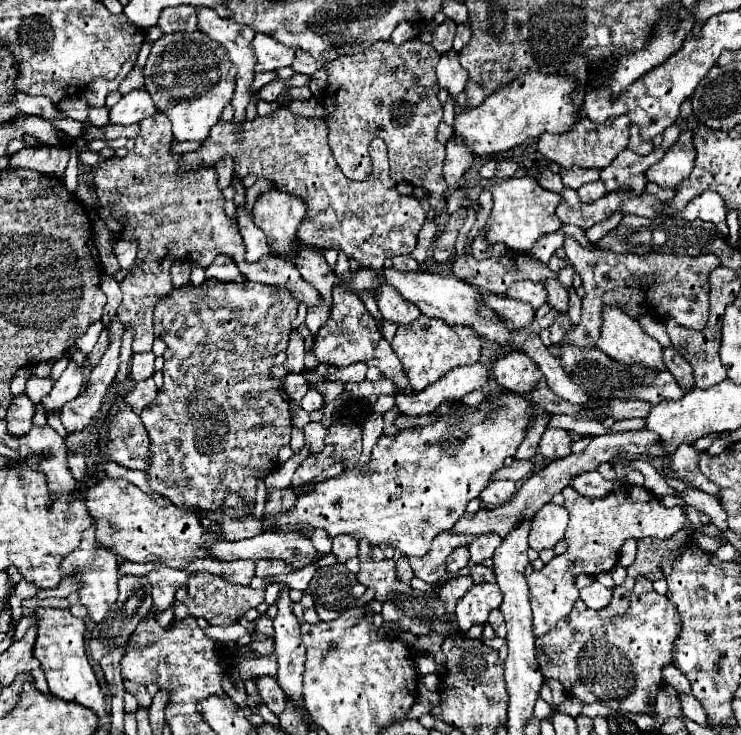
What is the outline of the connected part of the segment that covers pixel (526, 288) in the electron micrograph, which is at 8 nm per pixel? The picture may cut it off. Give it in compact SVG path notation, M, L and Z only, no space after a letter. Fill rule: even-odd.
M516 281L510 285L510 289L506 291L506 297L518 299L518 301L528 301L534 309L538 309L540 305L546 303L546 291L542 283L534 283L534 281Z

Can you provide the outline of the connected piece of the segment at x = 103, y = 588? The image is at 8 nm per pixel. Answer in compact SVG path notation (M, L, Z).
M94 529L86 531L86 537L82 539L82 543L70 553L70 557L66 557L66 561L62 563L62 569L70 569L76 571L72 577L82 581L82 589L78 591L80 595L80 603L88 607L92 621L102 621L104 615L112 609L112 605L118 599L118 585L116 585L116 577L118 577L118 563L116 563L116 555L106 549L100 547L94 535Z

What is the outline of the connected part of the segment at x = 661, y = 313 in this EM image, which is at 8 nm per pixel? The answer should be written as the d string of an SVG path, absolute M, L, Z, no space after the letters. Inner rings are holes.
M568 237L564 243L568 263L582 277L586 297L582 299L582 317L562 339L562 343L578 347L596 347L602 327L600 307L618 307L626 315L638 319L640 315L650 315L658 321L672 317L676 325L702 331L708 321L708 293L710 293L710 273L720 265L714 253L704 255L672 255L672 253L646 253L646 255L618 255L612 251L586 249L576 239Z

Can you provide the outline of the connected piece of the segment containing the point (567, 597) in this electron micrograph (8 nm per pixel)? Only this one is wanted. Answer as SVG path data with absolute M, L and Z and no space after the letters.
M622 485L616 489L616 493L610 493L600 499L582 497L572 487L566 487L562 495L566 497L564 507L570 513L570 521L568 521L568 529L564 537L568 543L568 549L566 553L556 555L546 563L542 571L526 577L530 587L530 605L534 613L536 637L548 633L562 617L566 617L572 611L572 605L578 599L578 593L574 593L574 577L578 577L580 573L586 573L586 575L608 573L616 567L618 553L624 541L644 539L644 537L668 539L678 529L682 529L688 521L680 505L664 507L662 501L644 487Z

